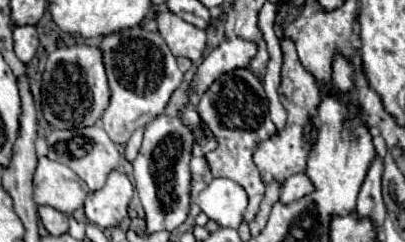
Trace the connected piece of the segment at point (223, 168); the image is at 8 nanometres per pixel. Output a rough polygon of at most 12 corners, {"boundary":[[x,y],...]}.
{"boundary":[[247,68],[213,82],[199,100],[219,140],[211,174],[247,190],[245,222],[265,182],[253,162],[277,134],[263,84]]}

